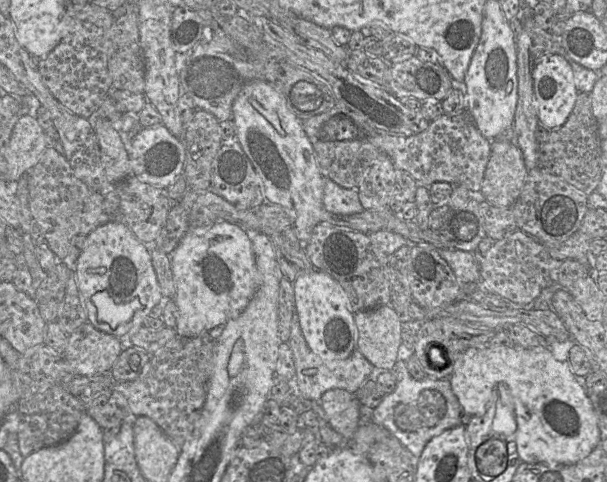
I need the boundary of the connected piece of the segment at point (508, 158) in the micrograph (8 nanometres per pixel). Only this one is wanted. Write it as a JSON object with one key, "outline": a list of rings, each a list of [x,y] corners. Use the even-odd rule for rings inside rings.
{"outline":[[[509,139],[491,140],[491,155],[480,192],[485,201],[494,206],[512,207],[529,171],[515,142]]]}

